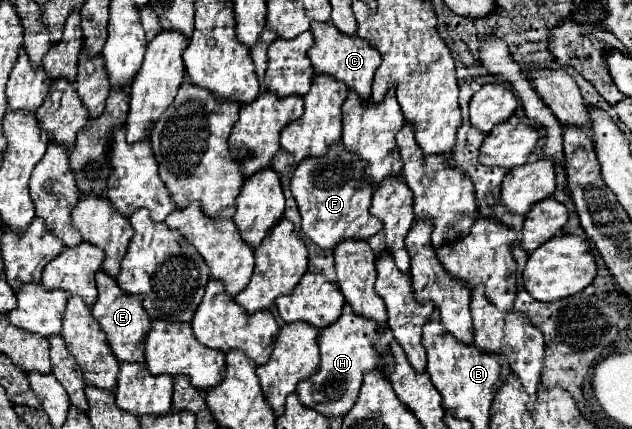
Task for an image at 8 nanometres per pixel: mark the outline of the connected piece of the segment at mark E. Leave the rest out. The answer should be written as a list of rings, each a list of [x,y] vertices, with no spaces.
[[[103,270],[97,272],[97,302],[93,304],[93,316],[101,324],[103,332],[107,334],[107,342],[115,354],[117,360],[121,362],[145,362],[145,336],[151,330],[151,320],[147,312],[143,312],[143,300],[139,296],[127,296],[127,292],[121,292],[117,280],[107,276]]]

